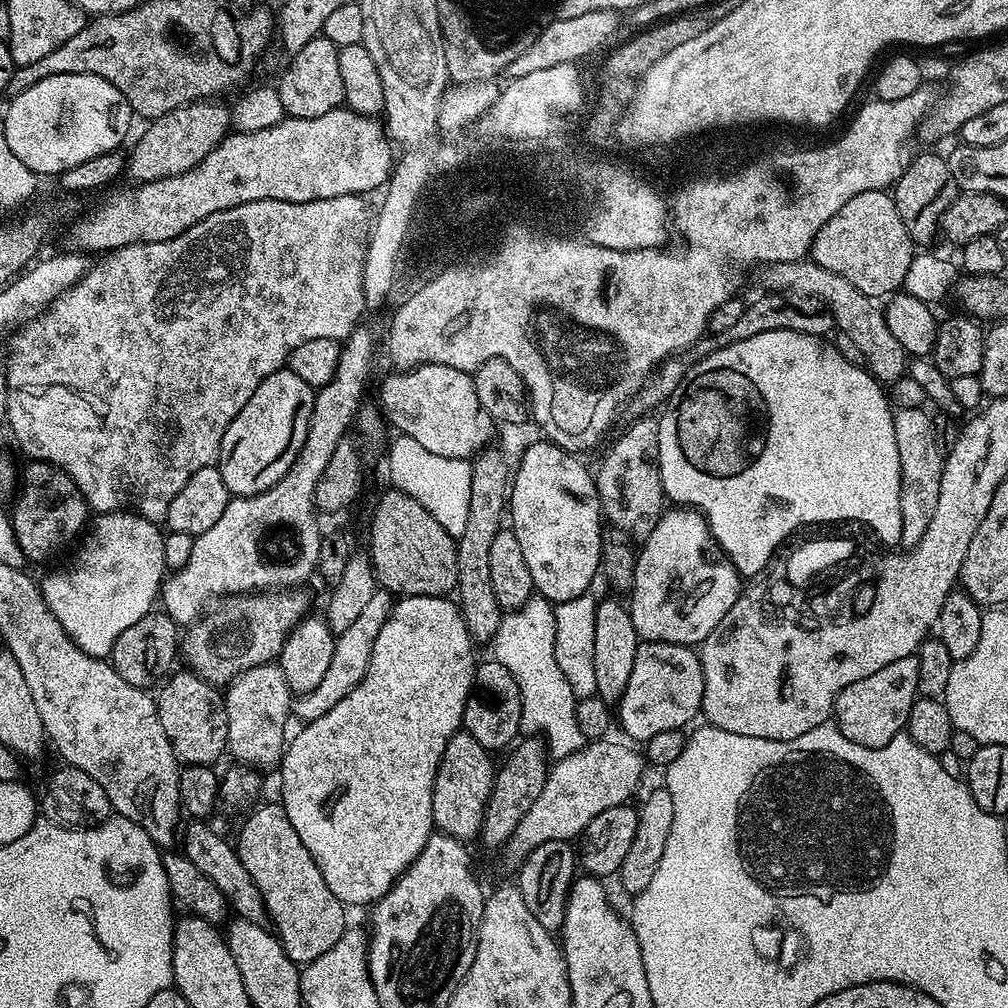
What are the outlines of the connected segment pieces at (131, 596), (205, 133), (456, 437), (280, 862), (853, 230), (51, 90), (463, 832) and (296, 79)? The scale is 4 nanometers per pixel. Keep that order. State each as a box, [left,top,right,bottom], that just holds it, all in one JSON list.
[[39,510,166,657],[126,99,230,184],[378,364,494,461],[234,802,346,966],[810,190,914,298],[2,74,134,178],[432,730,494,842],[275,34,344,118]]

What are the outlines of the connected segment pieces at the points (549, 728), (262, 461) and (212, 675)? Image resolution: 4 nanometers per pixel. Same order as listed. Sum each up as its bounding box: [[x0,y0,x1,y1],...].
[[490,594,586,760],[218,366,315,497],[178,590,309,686]]

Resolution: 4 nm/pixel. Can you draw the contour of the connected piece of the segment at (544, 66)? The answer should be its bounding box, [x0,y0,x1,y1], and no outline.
[507,10,622,81]

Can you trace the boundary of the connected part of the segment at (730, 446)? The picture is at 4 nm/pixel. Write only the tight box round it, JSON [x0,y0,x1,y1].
[656,330,902,578]

